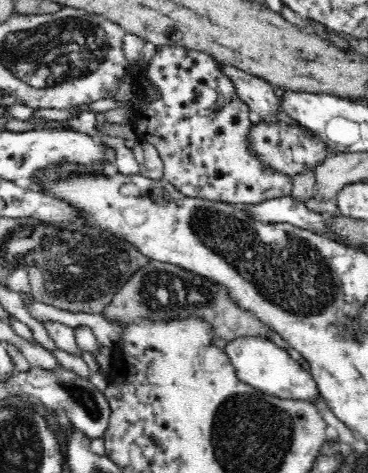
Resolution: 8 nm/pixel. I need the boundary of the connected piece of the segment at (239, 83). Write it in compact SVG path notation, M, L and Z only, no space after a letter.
M221 64L221 68L233 81L238 95L248 104L256 124L278 122L276 116L282 111L281 101L270 83L230 65Z

